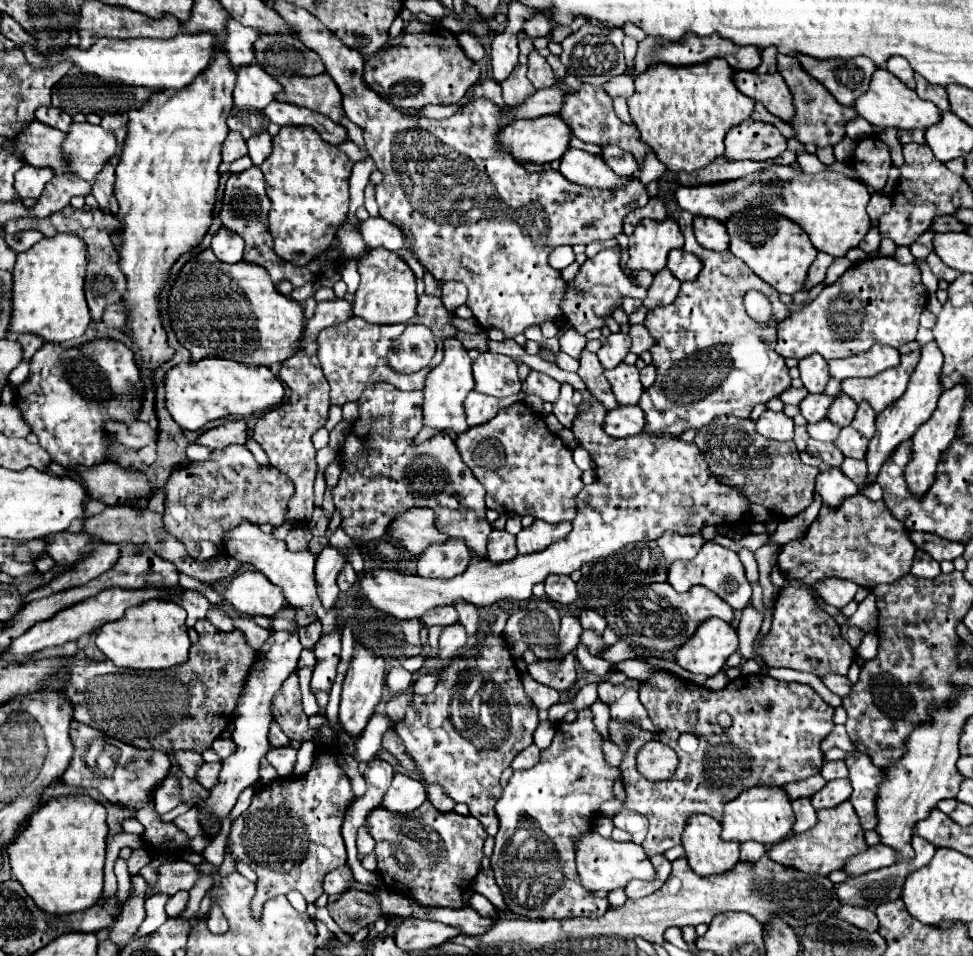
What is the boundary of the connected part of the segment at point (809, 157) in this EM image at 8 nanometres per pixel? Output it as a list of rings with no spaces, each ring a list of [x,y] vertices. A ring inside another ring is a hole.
[[[802,152],[797,154],[797,162],[804,173],[818,173],[828,169],[815,154]]]

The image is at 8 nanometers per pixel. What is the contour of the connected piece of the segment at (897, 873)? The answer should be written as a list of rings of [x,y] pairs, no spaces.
[[[914,836],[912,838],[912,846],[914,846],[914,852],[916,852],[916,856],[912,860],[902,860],[902,862],[896,862],[896,864],[892,864],[888,868],[880,868],[880,870],[872,870],[868,874],[860,874],[860,878],[846,878],[844,882],[840,882],[836,886],[836,894],[840,898],[840,904],[876,908],[876,906],[880,906],[884,902],[892,902],[892,900],[900,898],[906,876],[912,870],[920,870],[928,860],[932,860],[932,856],[936,852],[936,848],[930,842],[926,842],[924,838],[920,838],[920,836]]]

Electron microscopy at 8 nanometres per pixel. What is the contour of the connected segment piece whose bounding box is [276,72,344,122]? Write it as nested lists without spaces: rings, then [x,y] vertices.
[[[328,72],[312,76],[312,78],[290,76],[290,78],[280,78],[278,82],[284,86],[284,90],[276,96],[280,102],[290,104],[292,100],[300,100],[300,102],[292,102],[292,104],[320,112],[334,122],[342,120],[342,116],[344,116],[342,96]]]

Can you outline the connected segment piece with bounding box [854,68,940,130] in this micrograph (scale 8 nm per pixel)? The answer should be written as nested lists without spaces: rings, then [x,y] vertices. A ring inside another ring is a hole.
[[[880,68],[880,70],[876,70],[876,74],[872,74],[868,92],[862,94],[854,106],[862,118],[866,118],[870,124],[880,126],[880,128],[898,126],[902,130],[908,130],[908,128],[926,130],[928,126],[932,126],[940,120],[940,110],[936,106],[932,106],[932,102],[918,98],[918,94],[914,90],[904,86],[904,82],[900,82],[894,74],[888,74],[888,70],[884,70],[884,68]]]

